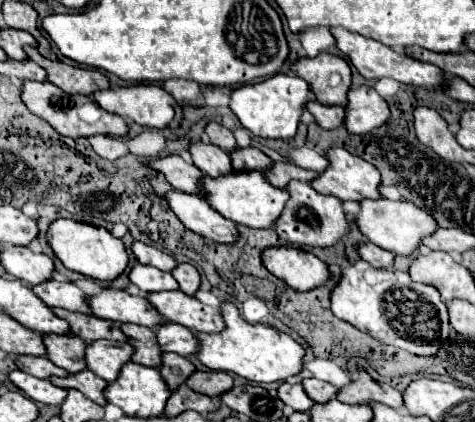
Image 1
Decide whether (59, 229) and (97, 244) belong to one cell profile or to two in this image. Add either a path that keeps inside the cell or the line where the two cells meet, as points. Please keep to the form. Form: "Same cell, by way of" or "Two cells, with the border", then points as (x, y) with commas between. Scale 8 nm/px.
Same cell, by way of (78, 236)

